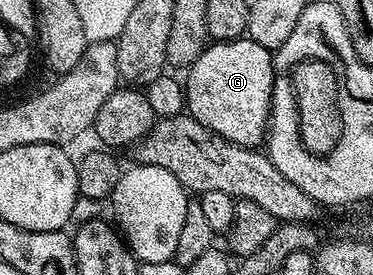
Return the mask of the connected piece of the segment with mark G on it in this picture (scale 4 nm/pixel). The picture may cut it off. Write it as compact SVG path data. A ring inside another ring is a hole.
M247 36L235 38L232 42L212 42L204 49L202 56L198 56L198 60L187 67L188 79L184 78L182 82L187 113L210 132L234 144L259 147L265 141L268 120L272 117L273 57L273 51L262 48L262 44L254 44L254 40Z

